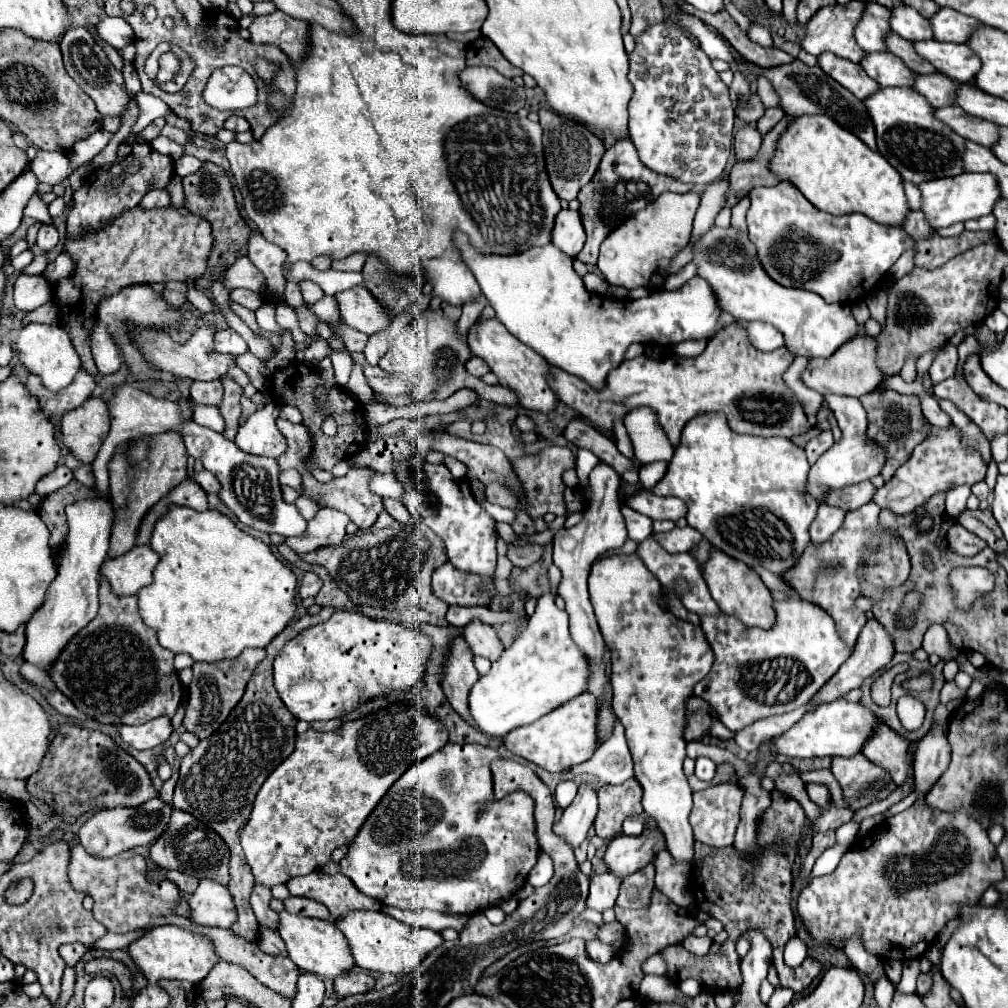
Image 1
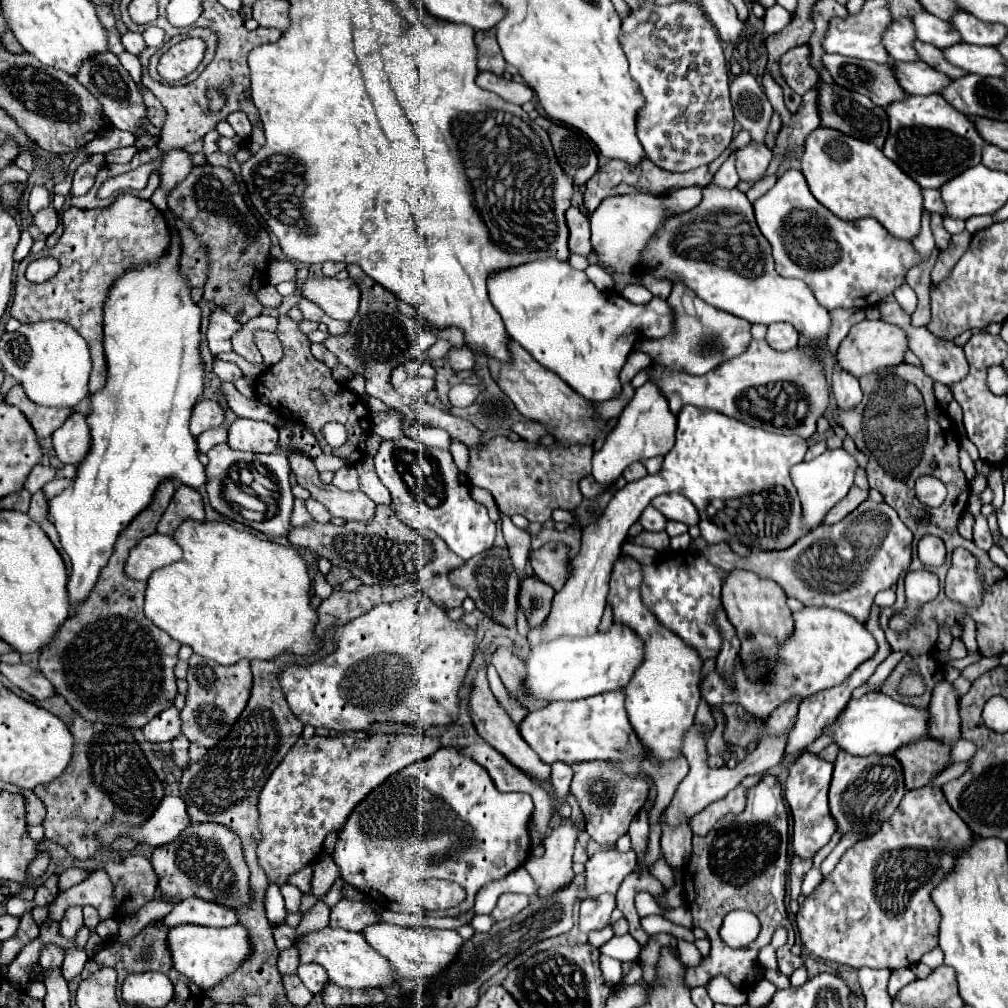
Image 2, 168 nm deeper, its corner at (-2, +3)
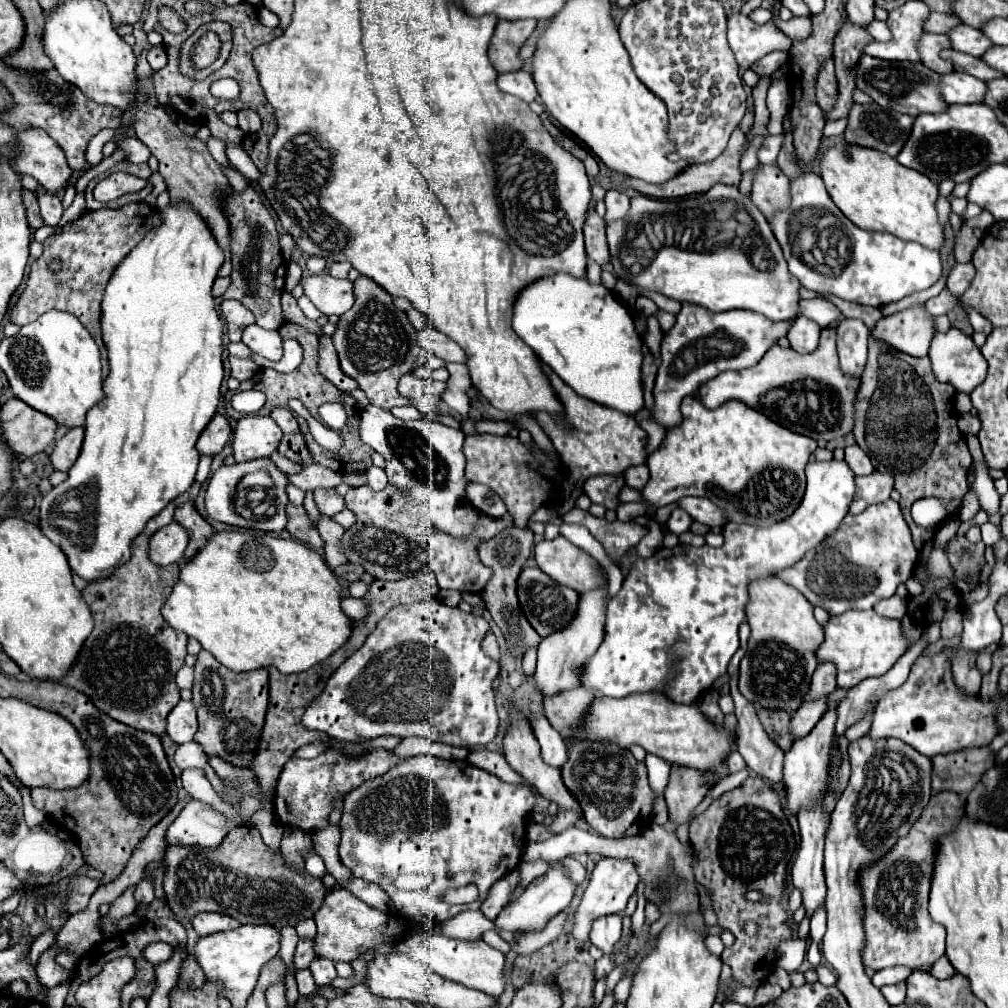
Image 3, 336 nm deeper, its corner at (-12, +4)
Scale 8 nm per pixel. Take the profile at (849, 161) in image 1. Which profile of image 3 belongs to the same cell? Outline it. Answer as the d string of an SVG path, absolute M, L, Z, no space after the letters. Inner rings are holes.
M840 141L818 157L820 177L836 207L860 229L888 231L904 241L916 241L930 249L940 249L944 233L934 209L938 187L926 175L902 167L894 157Z

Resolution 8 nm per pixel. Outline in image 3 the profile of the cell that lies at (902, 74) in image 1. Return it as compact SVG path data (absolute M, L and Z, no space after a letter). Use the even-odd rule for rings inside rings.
M946 73L940 75L940 95L942 99L950 105L950 103L980 103L984 93L986 93L986 83L966 75L966 73Z

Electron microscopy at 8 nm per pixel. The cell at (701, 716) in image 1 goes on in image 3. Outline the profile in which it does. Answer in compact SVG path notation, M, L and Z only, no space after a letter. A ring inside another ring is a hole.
M758 707L758 717L764 725L764 731L770 735L770 739L782 751L788 751L790 745L794 743L794 739L790 739L790 733L788 733L790 715L786 711L774 711L774 709L766 709L766 707Z

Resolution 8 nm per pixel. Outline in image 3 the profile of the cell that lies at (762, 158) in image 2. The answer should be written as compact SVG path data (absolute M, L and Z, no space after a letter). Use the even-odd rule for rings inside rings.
M758 165L752 185L752 201L770 219L776 211L786 209L790 203L790 179L778 165Z

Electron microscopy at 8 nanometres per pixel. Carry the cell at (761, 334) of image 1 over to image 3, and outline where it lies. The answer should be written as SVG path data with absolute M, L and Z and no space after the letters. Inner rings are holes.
M796 317L792 321L792 327L788 331L788 341L790 341L790 347L798 353L810 353L818 347L818 339L820 339L820 331L822 327L818 323L814 323L812 319L806 319L806 317Z

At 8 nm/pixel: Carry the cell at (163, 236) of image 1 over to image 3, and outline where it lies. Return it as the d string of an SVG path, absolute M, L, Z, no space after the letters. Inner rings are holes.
M128 203L118 209L98 209L98 211L84 211L78 219L64 225L62 235L56 233L44 241L44 253L32 263L28 283L20 301L10 311L10 321L16 325L26 325L38 319L42 313L60 309L76 315L82 325L90 331L96 339L100 353L102 353L102 377L108 377L108 355L106 345L102 341L100 329L100 301L108 279L112 277L114 269L122 263L122 259L144 239L146 233L158 229L162 223L160 213L156 207L146 203ZM60 257L62 269L52 273L48 269L48 261Z

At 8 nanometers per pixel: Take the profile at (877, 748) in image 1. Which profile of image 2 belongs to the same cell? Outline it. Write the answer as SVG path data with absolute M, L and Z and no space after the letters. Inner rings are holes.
M920 740L916 744L900 748L894 756L902 762L906 788L916 790L934 780L946 764L950 764L950 746L940 740Z

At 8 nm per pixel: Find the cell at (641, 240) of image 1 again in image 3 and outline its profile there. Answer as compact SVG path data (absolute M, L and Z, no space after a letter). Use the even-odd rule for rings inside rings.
M606 191L604 203L606 203L606 215L604 215L606 225L616 219L626 219L626 213L630 211L630 197L626 193Z

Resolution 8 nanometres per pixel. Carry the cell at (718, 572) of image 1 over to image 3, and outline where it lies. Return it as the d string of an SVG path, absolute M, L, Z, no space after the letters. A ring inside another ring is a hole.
M778 577L756 579L750 587L750 601L746 605L748 625L752 629L748 651L740 661L740 693L760 705L782 711L796 711L808 697L812 673L816 669L814 651L824 639L822 625L812 615L812 605Z

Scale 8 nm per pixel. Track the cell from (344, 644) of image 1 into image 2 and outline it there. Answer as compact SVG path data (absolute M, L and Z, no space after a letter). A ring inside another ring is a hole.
M406 596L400 602L380 604L364 616L334 628L338 650L324 660L300 668L286 666L280 678L282 690L294 716L314 728L330 728L338 732L368 730L376 722L412 724L418 728L452 726L458 720L460 698L458 692L464 676L474 660L478 638L476 630L464 622L454 622L428 596Z

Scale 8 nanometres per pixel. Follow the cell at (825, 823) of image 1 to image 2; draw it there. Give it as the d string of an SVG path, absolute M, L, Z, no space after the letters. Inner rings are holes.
M806 752L802 754L788 770L788 780L784 788L784 798L790 806L792 818L794 818L794 832L792 832L792 850L802 860L814 858L814 854L826 846L836 832L836 822L830 816L828 808L828 788L832 780L834 764L824 762L818 754Z

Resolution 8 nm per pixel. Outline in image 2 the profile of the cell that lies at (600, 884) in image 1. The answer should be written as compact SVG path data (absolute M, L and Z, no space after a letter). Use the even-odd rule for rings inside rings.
M600 896L600 900L582 900L578 928L580 932L602 930L610 924L610 914L616 908L614 896Z

